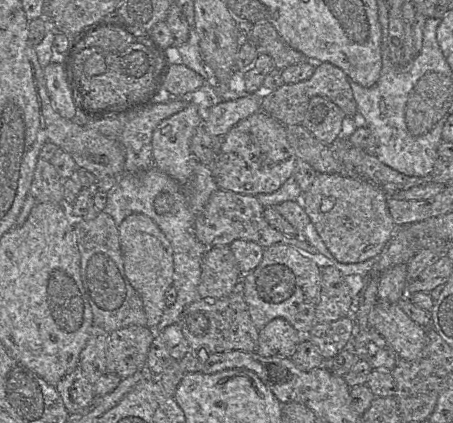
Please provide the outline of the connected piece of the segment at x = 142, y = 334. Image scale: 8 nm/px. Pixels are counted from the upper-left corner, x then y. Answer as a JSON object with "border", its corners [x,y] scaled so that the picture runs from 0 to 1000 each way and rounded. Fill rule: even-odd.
{"border":[[[287,768],[241,787],[234,816],[236,879],[276,896],[309,875],[322,875],[342,787],[325,768]]]}

